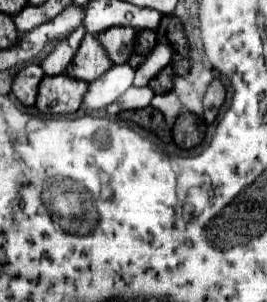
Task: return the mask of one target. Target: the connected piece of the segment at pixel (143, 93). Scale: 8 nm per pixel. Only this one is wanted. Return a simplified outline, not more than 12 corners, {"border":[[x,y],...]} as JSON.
{"border":[[131,86],[107,108],[109,114],[149,106],[153,92]]}

